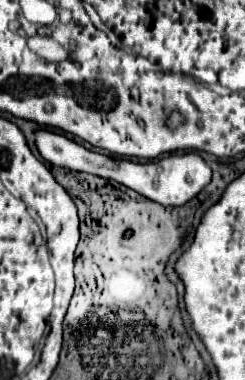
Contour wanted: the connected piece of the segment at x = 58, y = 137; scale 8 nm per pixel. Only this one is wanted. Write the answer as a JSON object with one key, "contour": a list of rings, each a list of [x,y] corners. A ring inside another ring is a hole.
{"contour":[[[39,130],[37,132],[37,148],[39,154],[53,166],[61,166],[67,170],[77,170],[77,172],[87,172],[87,174],[95,174],[101,178],[109,178],[115,180],[131,190],[135,190],[137,194],[159,202],[163,206],[181,206],[185,202],[189,202],[191,198],[195,198],[209,182],[211,182],[211,168],[207,166],[207,162],[195,154],[173,154],[167,158],[161,158],[157,162],[133,162],[133,160],[125,160],[125,158],[117,158],[117,156],[107,156],[101,152],[93,152],[83,148],[81,144],[69,140],[63,134],[57,132],[49,132],[49,130]]]}

